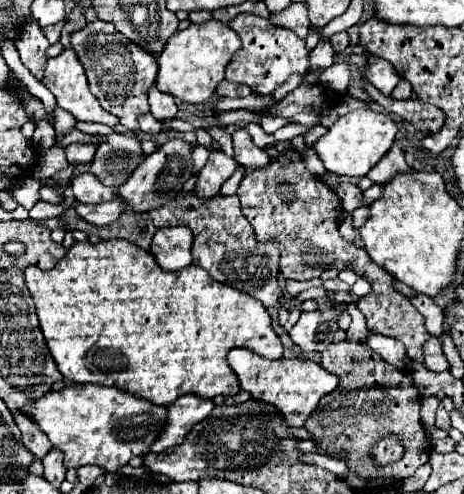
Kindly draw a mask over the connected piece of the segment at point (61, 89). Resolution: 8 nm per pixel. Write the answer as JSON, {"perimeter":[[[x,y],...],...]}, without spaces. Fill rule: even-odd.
{"perimeter":[[[64,49],[58,57],[48,59],[42,83],[54,93],[58,105],[62,109],[66,109],[68,113],[72,113],[78,121],[96,121],[96,123],[104,123],[104,125],[110,125],[110,127],[114,127],[118,123],[116,117],[112,113],[104,111],[102,105],[96,101],[96,97],[92,97],[92,93],[88,89],[88,79],[86,79],[84,67],[80,65],[80,59],[76,57],[76,53],[72,49]]]}

